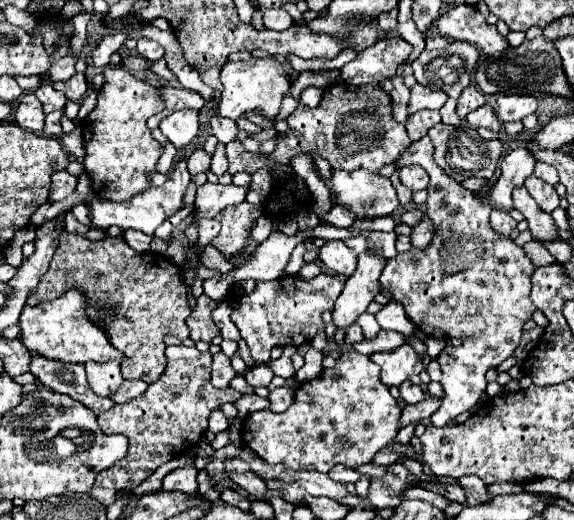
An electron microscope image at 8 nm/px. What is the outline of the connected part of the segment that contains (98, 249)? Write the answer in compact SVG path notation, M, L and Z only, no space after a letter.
M62 232L60 246L48 270L40 276L38 286L30 292L28 304L54 300L70 288L86 292L90 300L88 316L106 328L112 346L126 354L128 360L122 364L122 376L126 380L140 378L152 384L164 372L164 336L170 334L182 340L190 336L186 318L192 310L188 306L182 268L162 254L140 254L132 250L124 238L102 238L94 242L80 234Z

